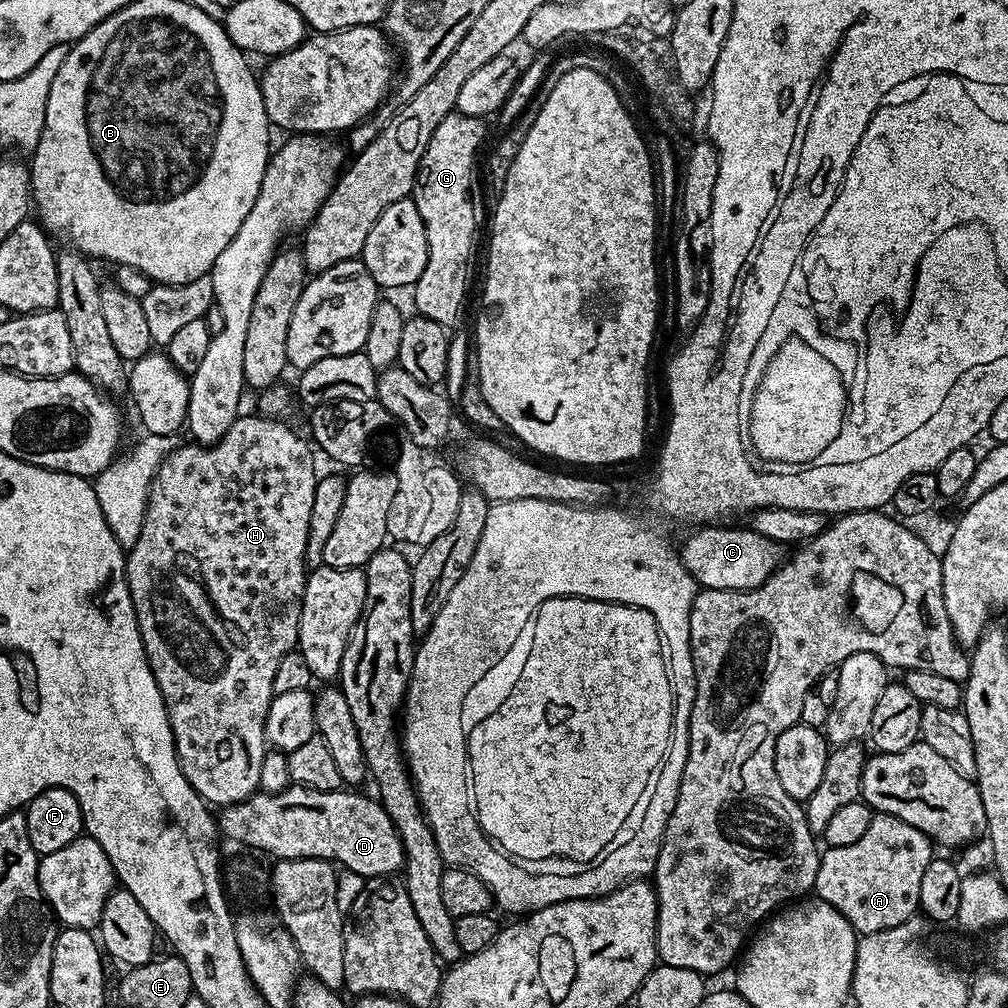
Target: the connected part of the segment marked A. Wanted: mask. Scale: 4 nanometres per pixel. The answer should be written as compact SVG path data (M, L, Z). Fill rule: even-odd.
M873 815L870 830L851 846L823 849L815 895L838 910L857 934L902 926L920 907L922 876L934 857L933 841L902 818Z

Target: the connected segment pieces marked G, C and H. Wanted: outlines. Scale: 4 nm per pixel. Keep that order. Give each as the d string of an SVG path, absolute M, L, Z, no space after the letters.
M449 112L430 134L430 142L420 159L411 199L422 214L426 226L428 257L426 270L414 285L415 311L434 322L451 326L464 304L468 292L468 271L472 268L472 251L476 248L476 196L472 193L472 167L476 151L484 140L485 121L478 116Z
M717 522L707 526L696 526L689 531L693 532L685 538L684 545L679 545L678 548L680 560L686 566L686 570L701 589L745 592L765 584L784 563L785 545L756 533L751 526L724 527L728 526Z
M241 414L217 444L187 442L188 444L181 443L177 446L169 456L165 456L154 474L152 485L148 487L142 532L126 552L128 589L132 595L134 614L148 665L158 682L158 690L168 711L168 721L170 730L174 734L174 746L180 769L186 782L190 782L193 790L212 806L237 804L261 787L260 771L263 768L265 771L266 768L264 723L274 695L272 691L274 676L286 654L297 647L298 622L302 614L306 579L304 566L306 538L310 530L310 510L314 510L314 490L318 471L316 472L316 464L312 461L313 449L309 441L307 439L304 441L294 429L287 428L284 423L283 419L271 416Z

